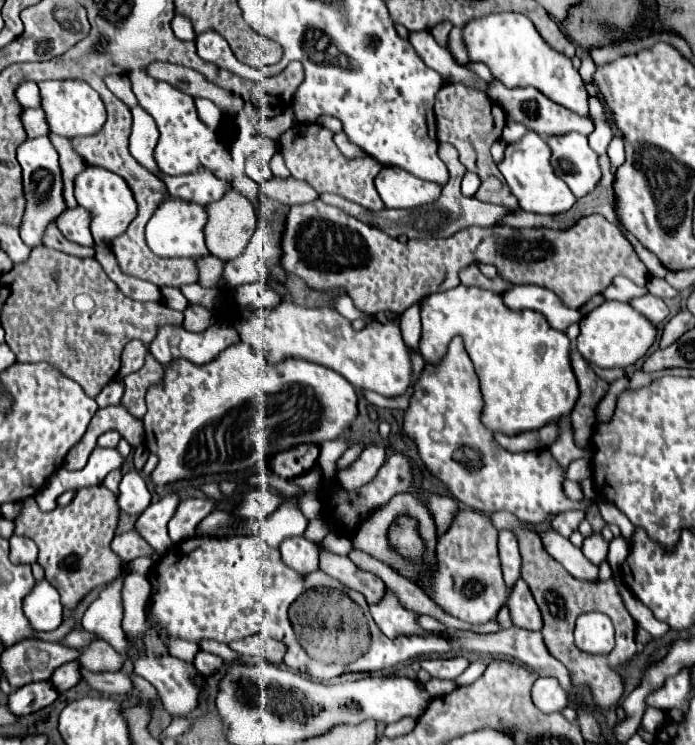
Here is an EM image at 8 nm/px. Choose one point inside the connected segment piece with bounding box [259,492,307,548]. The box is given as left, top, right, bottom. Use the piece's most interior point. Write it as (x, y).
(288, 520)

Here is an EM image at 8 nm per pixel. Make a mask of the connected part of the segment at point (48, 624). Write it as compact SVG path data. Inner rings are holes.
M45 579L23 601L23 611L35 631L55 631L63 621L63 605L55 587Z

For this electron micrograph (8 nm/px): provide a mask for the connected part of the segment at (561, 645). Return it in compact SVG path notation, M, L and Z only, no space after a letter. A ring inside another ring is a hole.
M499 511L489 515L489 519L493 519L493 527L497 529L509 529L517 535L519 539L519 549L523 555L523 567L521 567L521 577L525 579L525 583L529 585L541 617L543 617L543 641L545 647L549 649L549 653L559 659L571 675L571 683L573 687L579 689L589 689L595 705L599 709L609 709L611 705L619 703L619 699L623 697L625 691L625 681L621 677L621 673L617 671L619 665L625 665L627 661L631 661L635 657L637 649L629 649L629 645L635 641L635 621L633 617L627 613L621 595L617 591L615 579L609 581L583 581L583 579L575 579L559 561L555 561L543 547L543 541L539 537L537 531L529 529L525 523L521 523L521 519L517 519L513 513L507 511ZM587 611L601 611L609 617L613 617L613 625L617 633L625 633L623 639L617 641L617 649L613 649L613 653L609 655L587 655L581 653L575 643L573 643L573 629L575 629L575 619Z

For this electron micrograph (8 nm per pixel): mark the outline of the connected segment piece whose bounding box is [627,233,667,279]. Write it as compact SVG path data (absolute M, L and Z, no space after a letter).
M627 233L627 239L631 241L631 245L633 245L633 249L635 249L635 253L639 255L639 259L645 263L645 267L649 269L649 273L651 273L651 277L657 277L657 279L665 279L665 275L667 275L667 269L661 265L661 261L653 255L653 253L649 253L631 233Z

